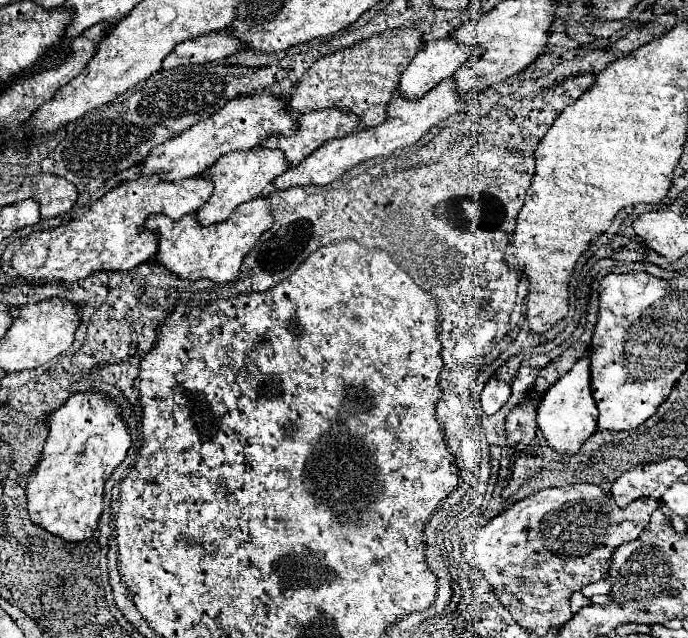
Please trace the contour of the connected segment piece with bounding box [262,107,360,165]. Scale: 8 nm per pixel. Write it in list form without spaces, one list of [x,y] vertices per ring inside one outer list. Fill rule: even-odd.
[[[338,107],[318,109],[300,115],[300,125],[296,133],[292,133],[290,137],[282,137],[282,135],[268,137],[266,141],[262,141],[262,147],[270,147],[270,149],[278,147],[284,151],[290,165],[298,165],[304,157],[308,157],[328,139],[346,137],[358,131],[358,127],[360,127],[360,119],[350,111],[342,111]]]

